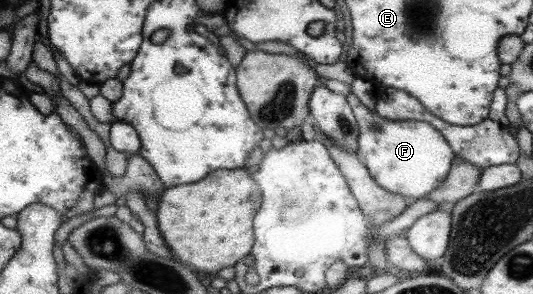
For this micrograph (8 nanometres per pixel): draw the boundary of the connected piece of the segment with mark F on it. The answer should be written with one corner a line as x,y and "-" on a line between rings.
349,93
345,99
349,103
349,108
352,110
354,120
357,123
357,131
359,131
356,154
361,158
369,176
377,186
393,194
400,194
408,201
415,201
425,198
425,195
445,180
455,156
447,141
429,123
420,122
419,120
387,121
377,116
375,110
370,111
369,108
365,108
355,95

